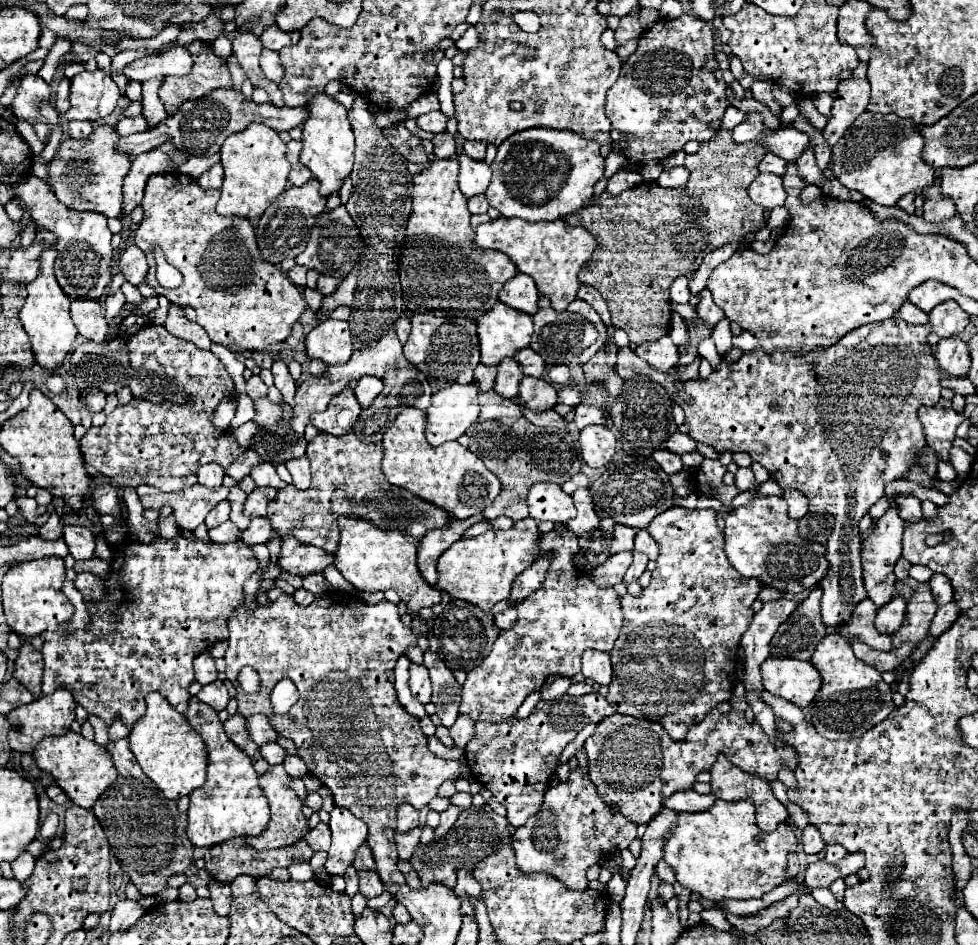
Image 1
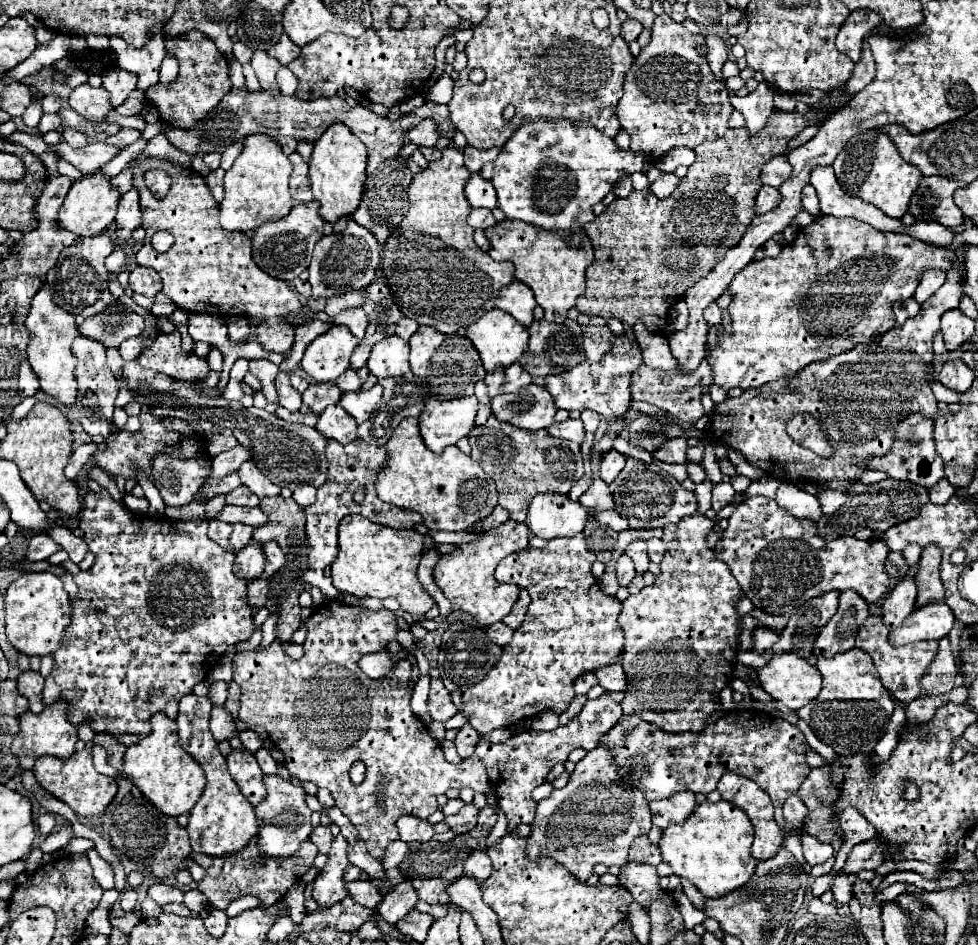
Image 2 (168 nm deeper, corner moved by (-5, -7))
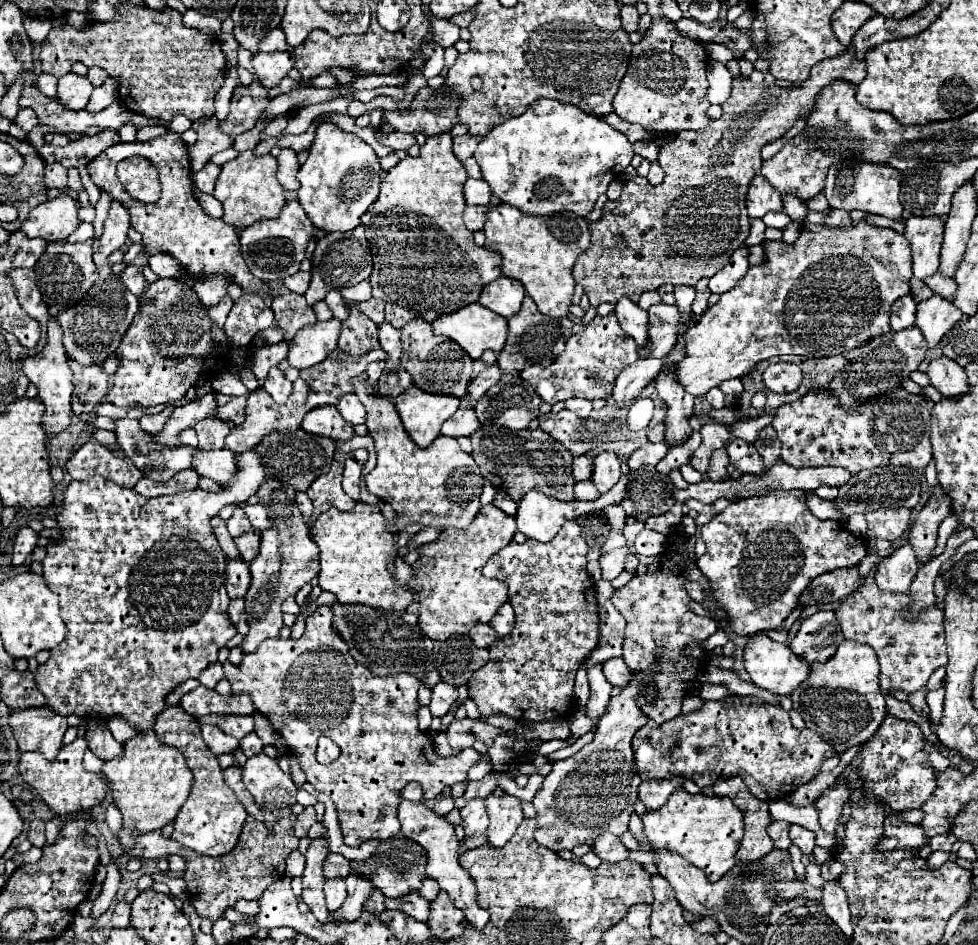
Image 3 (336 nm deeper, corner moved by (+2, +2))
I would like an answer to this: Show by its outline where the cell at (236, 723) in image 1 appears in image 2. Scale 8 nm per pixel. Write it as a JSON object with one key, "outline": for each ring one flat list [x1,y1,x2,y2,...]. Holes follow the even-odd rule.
{"outline":[[233,748,227,756,227,766,233,780,239,784,241,792,253,806,257,806,265,798,265,784,263,784,263,772,255,756,243,748]]}

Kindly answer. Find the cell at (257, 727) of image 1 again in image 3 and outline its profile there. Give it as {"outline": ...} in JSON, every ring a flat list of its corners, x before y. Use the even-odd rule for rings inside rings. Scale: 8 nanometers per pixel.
{"outline":[[202,715,198,719,202,725,210,723,210,725,218,725,226,735,232,735,236,739,246,737,250,731,254,731,254,719,246,717,246,715]]}

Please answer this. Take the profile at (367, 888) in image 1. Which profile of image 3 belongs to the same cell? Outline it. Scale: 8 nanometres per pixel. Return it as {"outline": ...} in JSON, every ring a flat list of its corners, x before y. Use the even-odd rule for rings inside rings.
{"outline":[[330,879,324,883,324,895,326,895,326,907,330,913,334,913,342,901,346,899,346,887,344,879]]}

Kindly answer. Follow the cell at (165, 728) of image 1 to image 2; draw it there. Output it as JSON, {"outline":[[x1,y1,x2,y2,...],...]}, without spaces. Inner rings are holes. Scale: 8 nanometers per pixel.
{"outline":[[157,712,149,720,151,732,141,738,137,744,129,746,125,752,125,764,123,764,123,774,133,780,141,788,141,792,161,808,161,812,179,816,189,812,199,796,205,790,207,778,203,774,203,768,197,764,197,760,183,750,179,744,177,728,171,718,167,718,163,712]]}

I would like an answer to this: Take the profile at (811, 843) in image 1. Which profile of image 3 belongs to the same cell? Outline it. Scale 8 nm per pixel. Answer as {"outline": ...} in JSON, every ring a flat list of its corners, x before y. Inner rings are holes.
{"outline":[[792,825,790,827,790,841,804,853,804,855,812,855,812,849,816,845,816,835,800,825]]}

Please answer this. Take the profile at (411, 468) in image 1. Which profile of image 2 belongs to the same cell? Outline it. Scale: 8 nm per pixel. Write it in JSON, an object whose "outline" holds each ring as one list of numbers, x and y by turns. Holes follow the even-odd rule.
{"outline":[[403,418,385,450,387,462,375,484,377,496,393,506,419,512,429,530,465,530,489,516,497,506,497,486,483,468,457,446,449,446,441,454,429,452,419,434,417,418]]}

